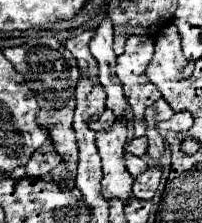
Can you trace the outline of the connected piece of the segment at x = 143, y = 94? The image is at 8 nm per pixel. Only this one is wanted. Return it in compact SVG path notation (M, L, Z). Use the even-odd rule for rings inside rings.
M129 36L125 52L117 58L117 76L123 82L125 96L135 112L133 128L135 136L145 136L145 108L161 98L161 92L145 76L145 68L153 58L153 38L151 36Z

